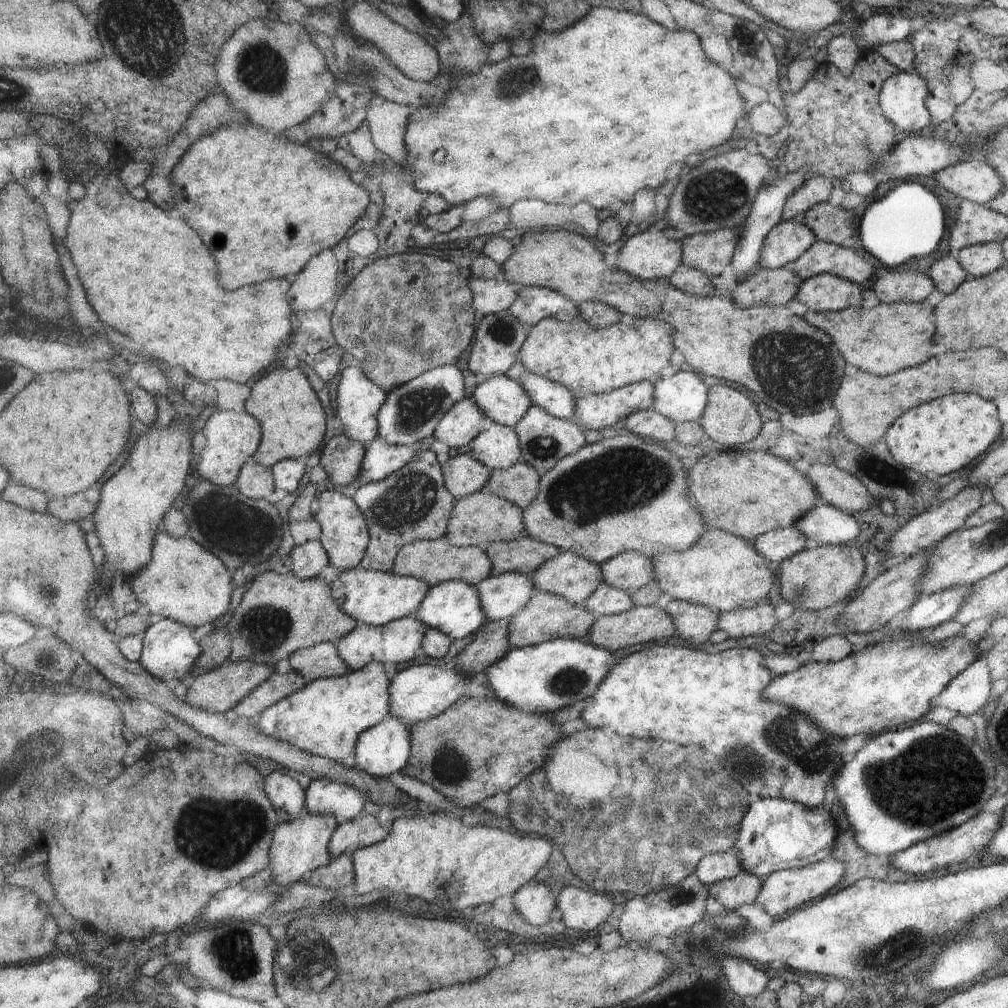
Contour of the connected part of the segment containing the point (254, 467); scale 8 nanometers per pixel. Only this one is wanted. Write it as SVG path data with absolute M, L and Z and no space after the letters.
M250 460L240 472L237 490L252 499L269 498L276 488L272 469Z

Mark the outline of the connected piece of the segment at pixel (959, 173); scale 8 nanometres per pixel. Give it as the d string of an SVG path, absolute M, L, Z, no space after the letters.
M979 158L957 161L932 174L939 188L980 205L1004 190L1000 176Z

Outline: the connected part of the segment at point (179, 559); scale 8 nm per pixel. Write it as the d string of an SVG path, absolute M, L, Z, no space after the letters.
M165 530L156 536L151 562L145 568L137 571L127 582L137 598L136 601L139 604L145 604L151 613L161 615L163 619L176 620L191 629L204 627L223 618L231 606L231 600L233 600L231 596L233 596L235 586L232 572L216 554L193 540L193 537L189 535L174 537Z

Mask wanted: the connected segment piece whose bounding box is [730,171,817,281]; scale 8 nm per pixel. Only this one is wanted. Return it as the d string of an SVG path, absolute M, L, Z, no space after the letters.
M805 171L787 172L783 177L773 180L771 184L765 185L756 192L756 202L752 204L751 214L749 214L745 226L740 229L739 239L730 257L732 272L735 274L737 281L744 279L749 275L750 270L758 266L758 254L763 239L769 229L781 221L780 216L786 198L791 196L798 188L801 188L802 184L812 176L817 175Z

